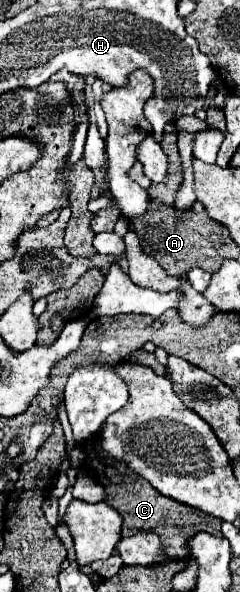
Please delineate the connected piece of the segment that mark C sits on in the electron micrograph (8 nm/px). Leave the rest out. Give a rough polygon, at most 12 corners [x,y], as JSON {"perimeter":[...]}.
{"perimeter":[[98,435],[84,467],[122,515],[122,537],[154,531],[170,559],[196,533],[222,537],[222,519],[160,495],[112,459]]}

